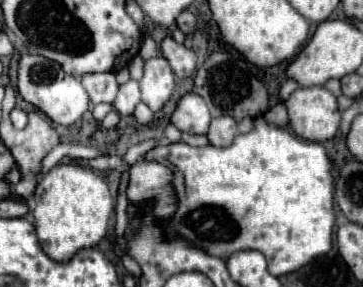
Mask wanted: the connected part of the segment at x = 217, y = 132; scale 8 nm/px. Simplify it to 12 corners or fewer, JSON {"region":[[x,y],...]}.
{"region":[[215,117],[207,139],[215,147],[229,147],[237,135],[237,121]]}

